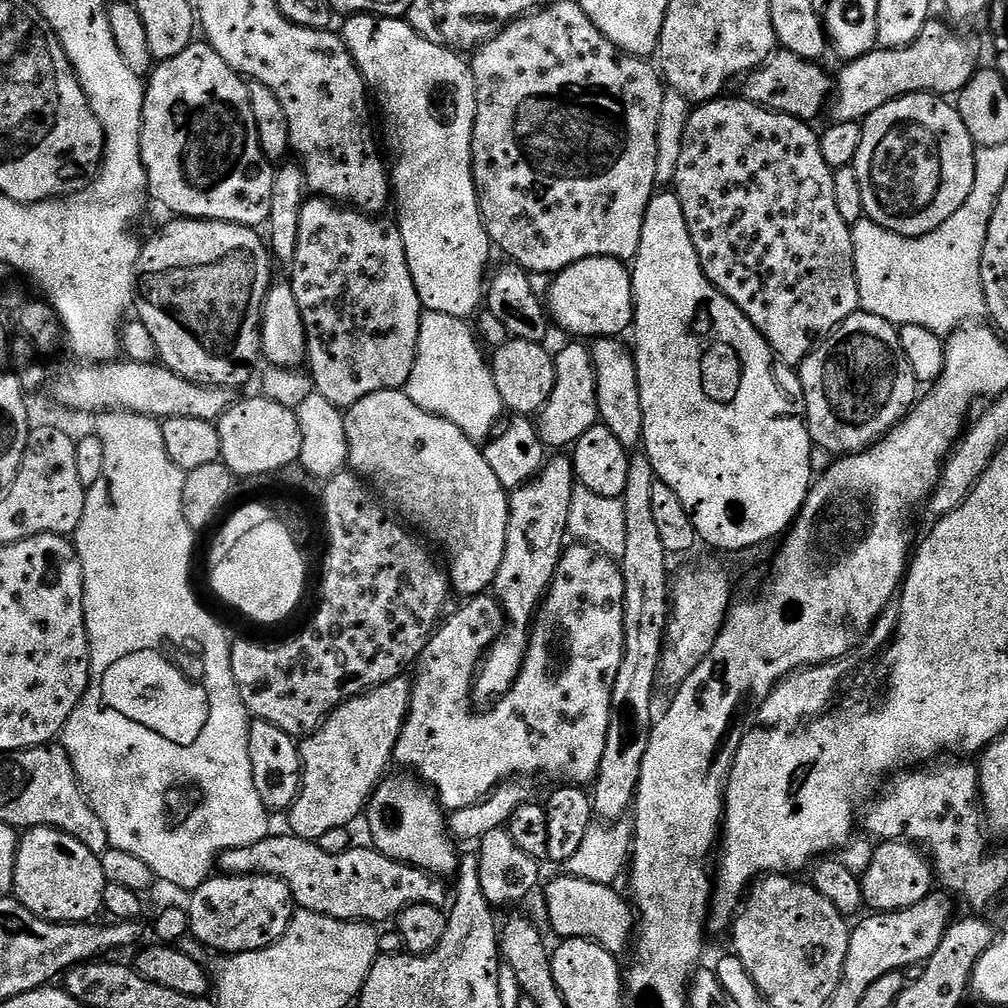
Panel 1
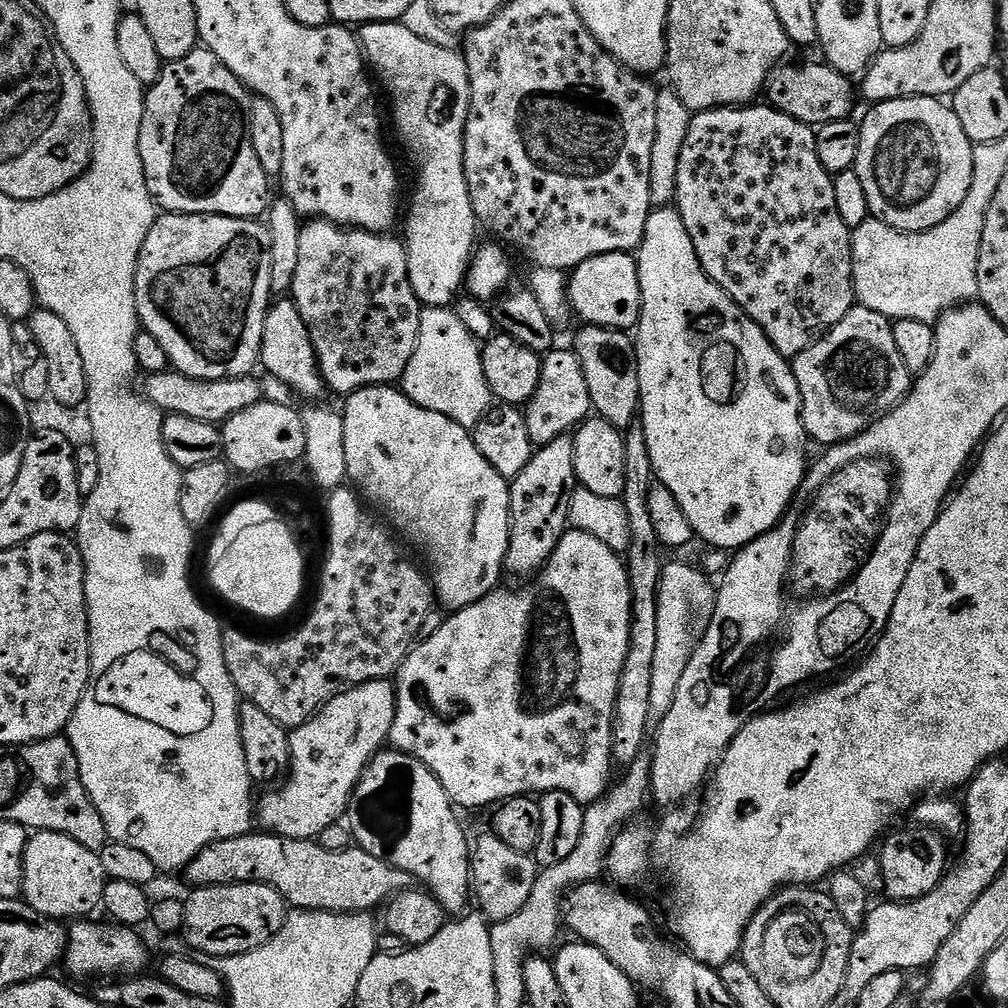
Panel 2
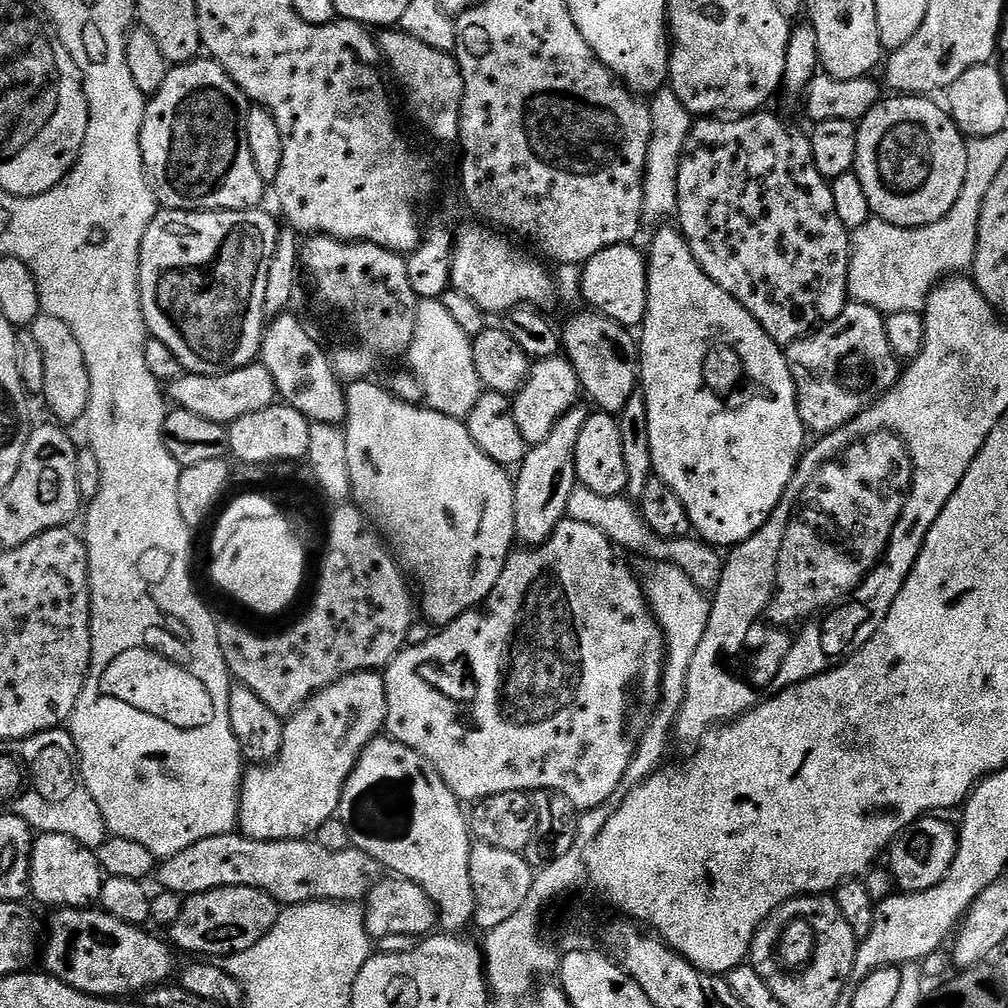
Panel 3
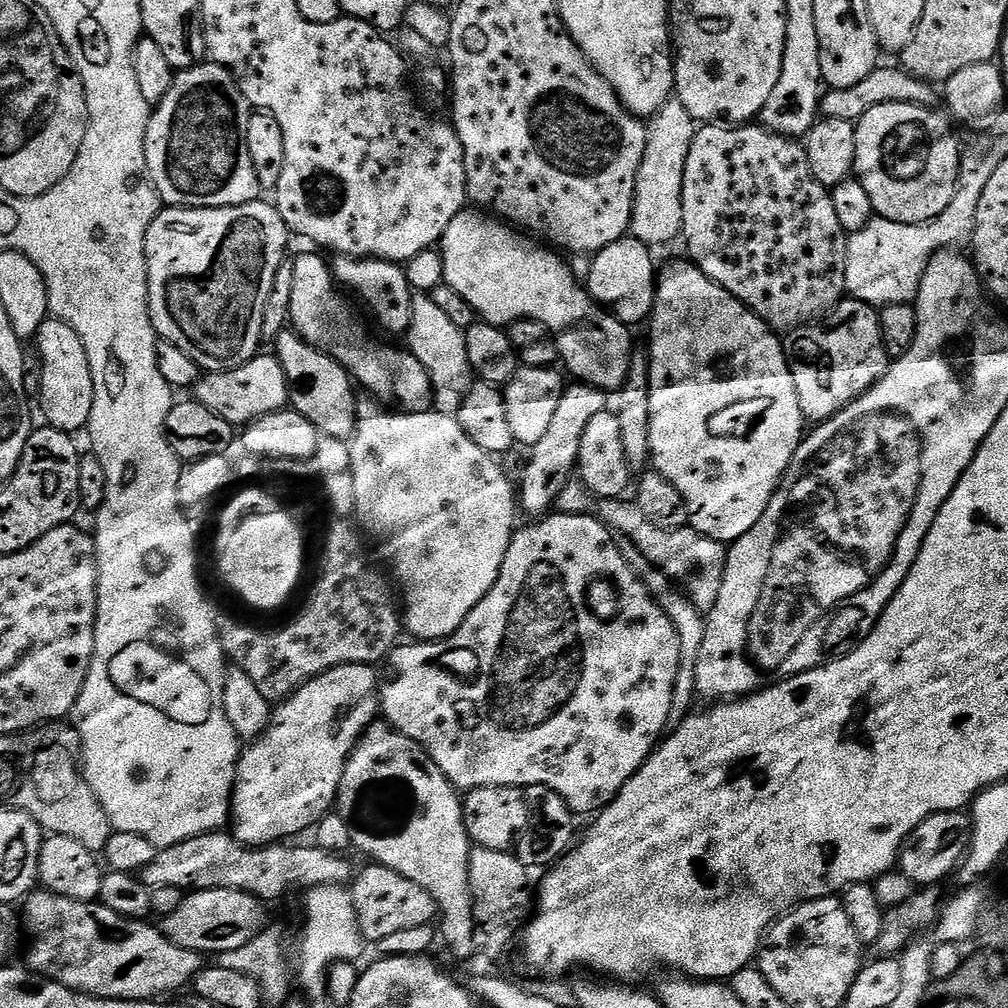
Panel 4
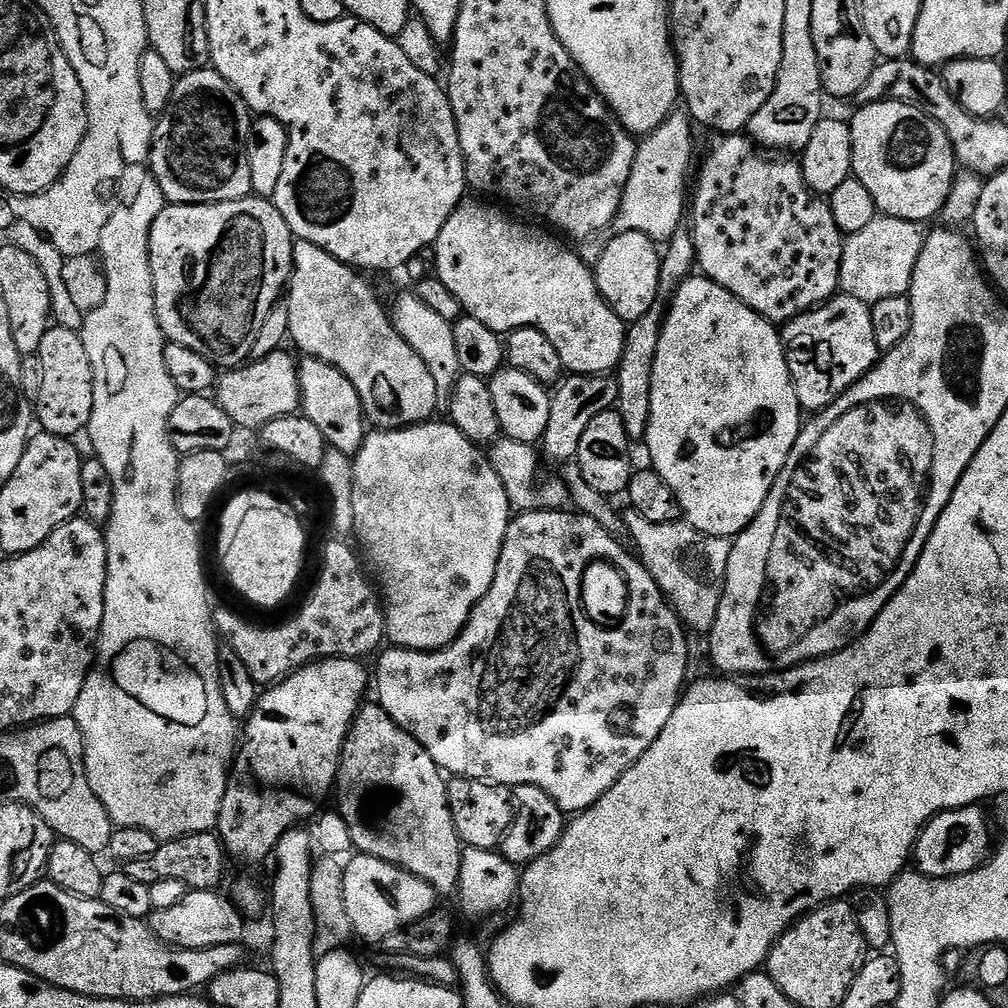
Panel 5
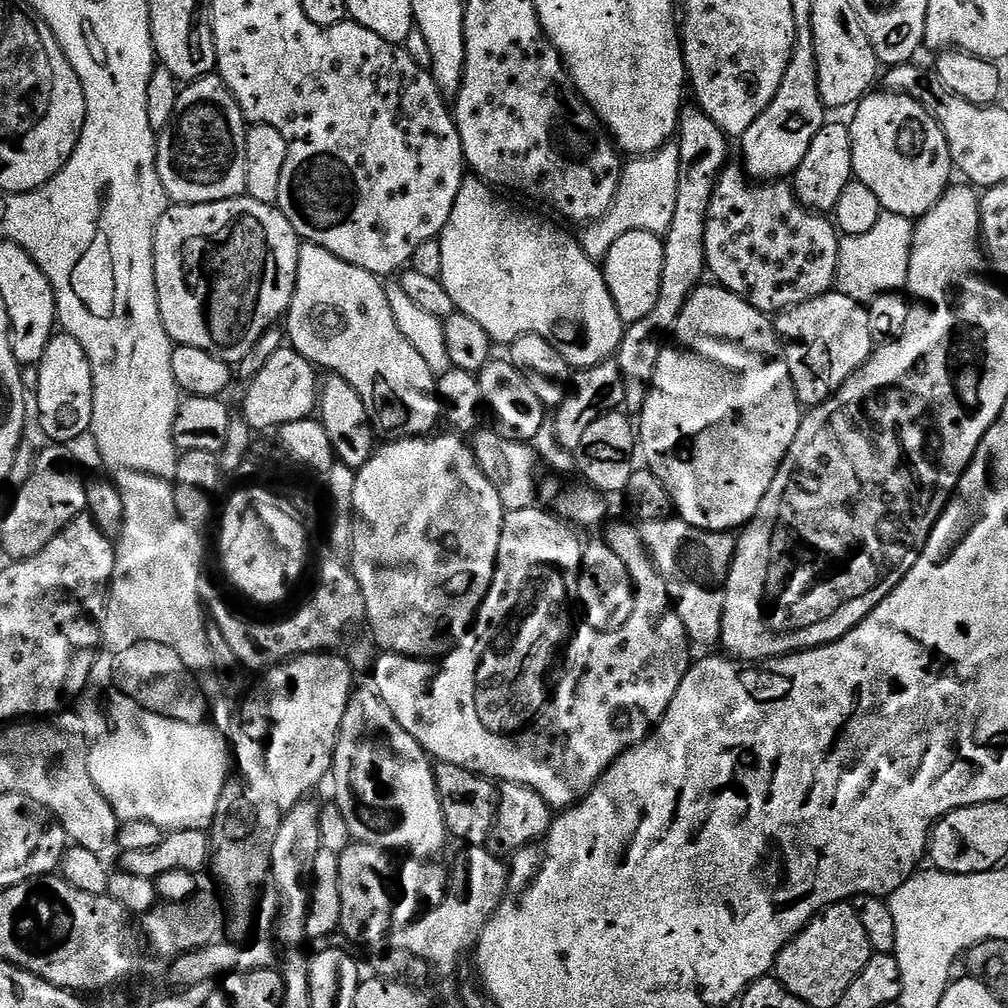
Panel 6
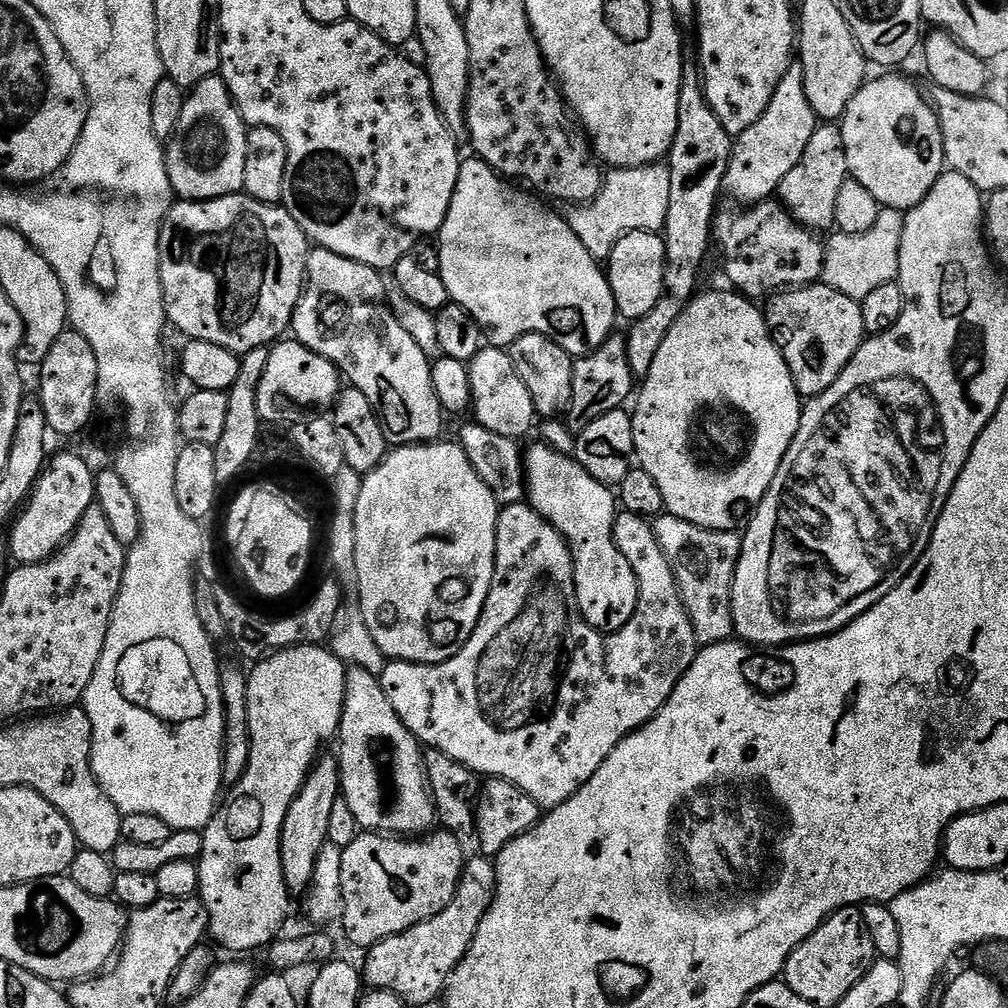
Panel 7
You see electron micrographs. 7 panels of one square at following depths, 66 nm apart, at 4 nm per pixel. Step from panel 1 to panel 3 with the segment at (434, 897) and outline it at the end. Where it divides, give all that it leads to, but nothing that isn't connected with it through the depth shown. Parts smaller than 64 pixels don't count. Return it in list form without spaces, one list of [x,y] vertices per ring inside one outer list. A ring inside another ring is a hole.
[[[239,831],[218,834],[214,838],[202,838],[202,842],[194,842],[194,846],[186,846],[182,854],[174,854],[163,861],[154,873],[160,879],[159,887],[165,892],[173,892],[181,898],[197,896],[219,888],[257,888],[270,898],[274,898],[281,906],[305,904],[311,900],[338,900],[341,902],[360,902],[368,895],[376,881],[381,879],[380,863],[370,854],[357,848],[346,850],[326,850],[326,846],[316,843],[315,839],[302,840],[255,840]]]

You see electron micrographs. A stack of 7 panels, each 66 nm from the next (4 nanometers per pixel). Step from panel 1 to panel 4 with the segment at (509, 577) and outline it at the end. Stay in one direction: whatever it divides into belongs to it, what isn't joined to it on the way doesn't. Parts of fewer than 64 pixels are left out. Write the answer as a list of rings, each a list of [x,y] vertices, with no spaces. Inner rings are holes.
[[[572,382],[562,394],[562,402],[558,402],[556,413],[550,421],[550,427],[538,443],[531,445],[528,465],[524,468],[524,477],[518,480],[518,504],[529,512],[529,517],[543,518],[556,508],[562,490],[573,479],[580,462],[582,434],[586,434],[586,426],[596,415],[602,414],[609,407],[609,393],[603,392],[583,382]]]

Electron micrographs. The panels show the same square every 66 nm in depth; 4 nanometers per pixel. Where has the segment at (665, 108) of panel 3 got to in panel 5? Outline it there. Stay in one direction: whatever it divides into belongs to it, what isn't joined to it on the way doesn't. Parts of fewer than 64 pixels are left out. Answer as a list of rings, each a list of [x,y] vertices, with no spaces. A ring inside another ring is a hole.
[[[676,110],[658,130],[639,143],[630,181],[624,187],[622,206],[610,229],[613,235],[640,232],[654,241],[667,242],[681,229],[688,200],[688,188],[685,186],[692,158],[692,128],[691,117],[685,111]]]

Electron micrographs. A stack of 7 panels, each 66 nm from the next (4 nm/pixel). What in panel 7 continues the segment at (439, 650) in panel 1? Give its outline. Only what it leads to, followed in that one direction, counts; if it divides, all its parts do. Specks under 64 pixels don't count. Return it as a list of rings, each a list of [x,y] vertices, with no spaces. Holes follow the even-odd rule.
[[[527,502],[505,504],[500,509],[496,527],[494,578],[474,634],[470,634],[470,638],[464,643],[462,650],[458,650],[458,654],[454,654],[454,658],[450,658],[446,662],[411,664],[405,660],[394,660],[385,663],[380,675],[380,685],[382,690],[386,690],[386,698],[390,698],[390,706],[394,706],[398,718],[402,718],[404,725],[412,731],[413,736],[420,741],[421,745],[437,748],[442,754],[454,758],[454,762],[462,762],[462,766],[466,766],[471,772],[477,773],[481,777],[505,780],[518,786],[523,792],[530,794],[530,798],[534,798],[534,802],[542,810],[551,810],[562,806],[571,796],[578,794],[578,790],[582,786],[586,786],[586,782],[590,782],[590,778],[594,778],[594,770],[598,770],[598,766],[602,766],[602,762],[606,762],[606,758],[610,758],[614,746],[618,746],[618,742],[622,742],[622,738],[626,738],[631,732],[637,732],[643,724],[654,718],[654,714],[658,714],[658,710],[662,710],[662,706],[670,698],[674,686],[678,686],[682,674],[686,674],[686,670],[694,662],[698,651],[694,626],[690,622],[688,611],[684,609],[684,603],[680,597],[674,574],[670,570],[670,564],[666,562],[666,556],[662,554],[662,548],[658,546],[658,538],[654,538],[651,523],[643,516],[621,511],[617,515],[616,525],[612,532],[616,536],[618,550],[626,558],[626,562],[630,562],[637,580],[640,581],[638,606],[634,610],[630,622],[618,629],[617,632],[605,634],[596,628],[591,628],[579,614],[573,614],[569,618],[568,624],[555,624],[552,620],[520,620],[535,592],[548,592],[551,588],[557,588],[560,592],[571,593],[573,591],[572,551],[568,548],[563,536],[558,534],[558,530],[554,530],[554,526],[550,526],[550,522],[542,519],[532,509],[531,504]]]

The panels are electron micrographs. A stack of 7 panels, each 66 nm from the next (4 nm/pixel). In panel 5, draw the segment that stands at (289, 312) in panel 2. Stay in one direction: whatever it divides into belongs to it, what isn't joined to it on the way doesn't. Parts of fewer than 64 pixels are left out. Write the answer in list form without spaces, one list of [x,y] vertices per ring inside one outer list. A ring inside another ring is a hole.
[[[304,358],[298,364],[300,370],[300,407],[302,414],[318,430],[322,430],[322,438],[328,443],[329,448],[338,450],[342,454],[355,457],[362,450],[364,440],[370,428],[366,423],[362,398],[358,398],[358,390],[334,366],[321,360]]]

